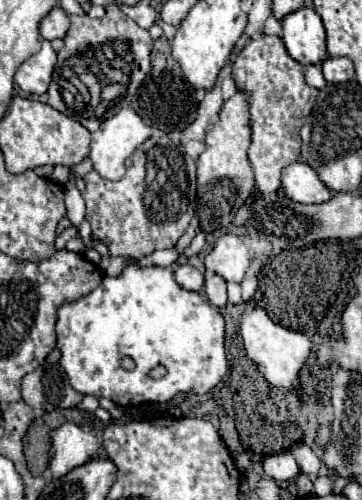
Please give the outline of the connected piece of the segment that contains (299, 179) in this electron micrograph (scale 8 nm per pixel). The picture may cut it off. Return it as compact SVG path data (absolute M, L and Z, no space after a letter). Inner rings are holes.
M291 163L283 169L281 185L285 195L297 203L325 203L333 195L305 163Z

